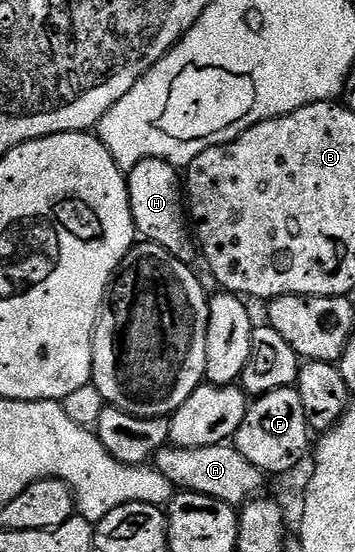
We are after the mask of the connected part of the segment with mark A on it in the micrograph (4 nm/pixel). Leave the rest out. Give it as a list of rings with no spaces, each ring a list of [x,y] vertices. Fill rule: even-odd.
[[[230,443],[201,446],[200,448],[177,448],[168,446],[156,452],[154,467],[158,468],[176,489],[188,492],[200,492],[217,498],[232,506],[242,506],[248,500],[260,495],[259,487],[265,480],[265,474],[249,458],[245,458]]]

